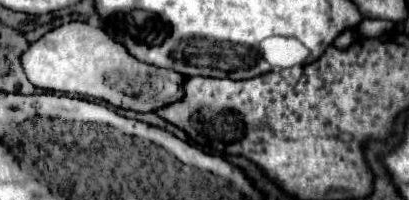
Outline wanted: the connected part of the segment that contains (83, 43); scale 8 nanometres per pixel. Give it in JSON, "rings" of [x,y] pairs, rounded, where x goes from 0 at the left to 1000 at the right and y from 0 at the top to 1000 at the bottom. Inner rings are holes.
{"rings":[[[176,105],[137,135],[98,205],[73,225],[73,245],[54,275],[54,315],[73,415],[98,445],[147,455],[176,485],[230,485],[279,535],[342,565],[386,555],[450,485],[450,385],[440,365],[372,335],[323,285],[303,225],[279,205],[259,155],[249,155],[249,135],[230,115]]]}

